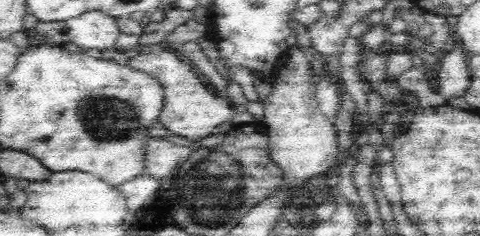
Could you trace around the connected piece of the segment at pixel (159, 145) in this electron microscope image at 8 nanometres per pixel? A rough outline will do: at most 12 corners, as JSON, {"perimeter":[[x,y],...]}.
{"perimeter":[[147,138],[145,174],[174,176],[198,149],[167,138]]}

